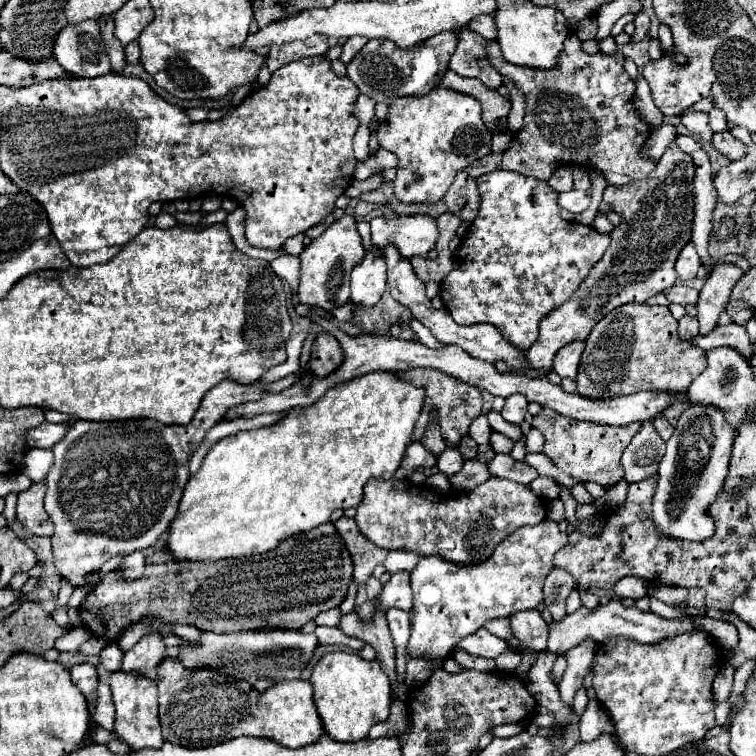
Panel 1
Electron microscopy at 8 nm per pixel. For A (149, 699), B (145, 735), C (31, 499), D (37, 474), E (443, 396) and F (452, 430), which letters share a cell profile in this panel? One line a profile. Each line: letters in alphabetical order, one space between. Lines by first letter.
A B
C
D
E F

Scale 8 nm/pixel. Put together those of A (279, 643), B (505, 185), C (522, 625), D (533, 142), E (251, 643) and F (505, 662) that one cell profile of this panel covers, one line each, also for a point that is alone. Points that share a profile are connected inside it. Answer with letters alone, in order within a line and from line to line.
A E
B
C
D
F

